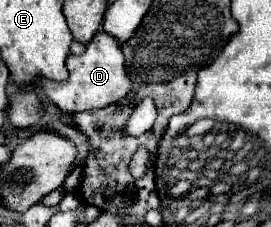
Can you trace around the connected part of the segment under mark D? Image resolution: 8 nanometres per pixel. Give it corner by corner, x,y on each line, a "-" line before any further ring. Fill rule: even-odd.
106,32
94,34
94,38
88,42
86,50
80,56
70,56
66,60
66,68
70,72
70,78
66,82
42,80
44,92
66,114
104,108
108,104
124,100
132,90
132,80
126,74
126,60
120,50
120,42

